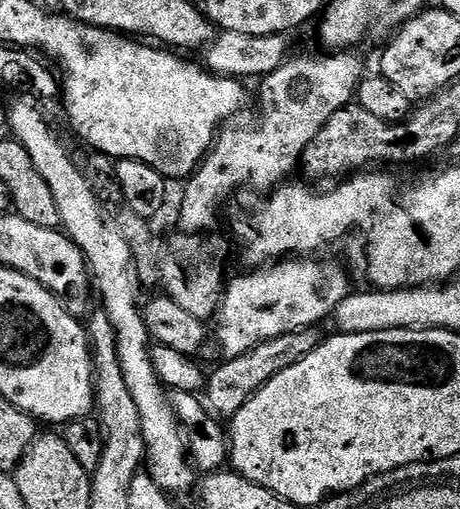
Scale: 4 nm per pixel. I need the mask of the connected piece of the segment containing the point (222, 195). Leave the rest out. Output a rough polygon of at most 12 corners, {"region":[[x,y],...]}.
{"region":[[351,50],[284,59],[186,181],[183,234],[270,193],[356,99]]}

